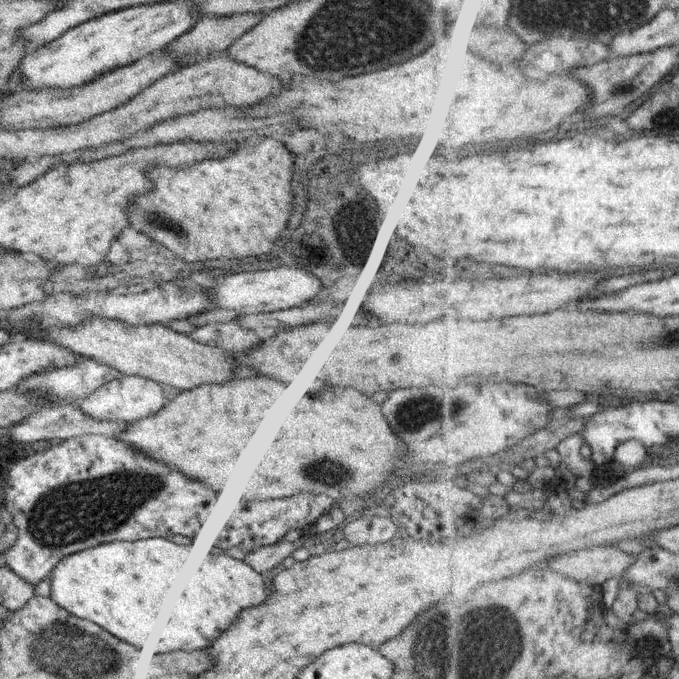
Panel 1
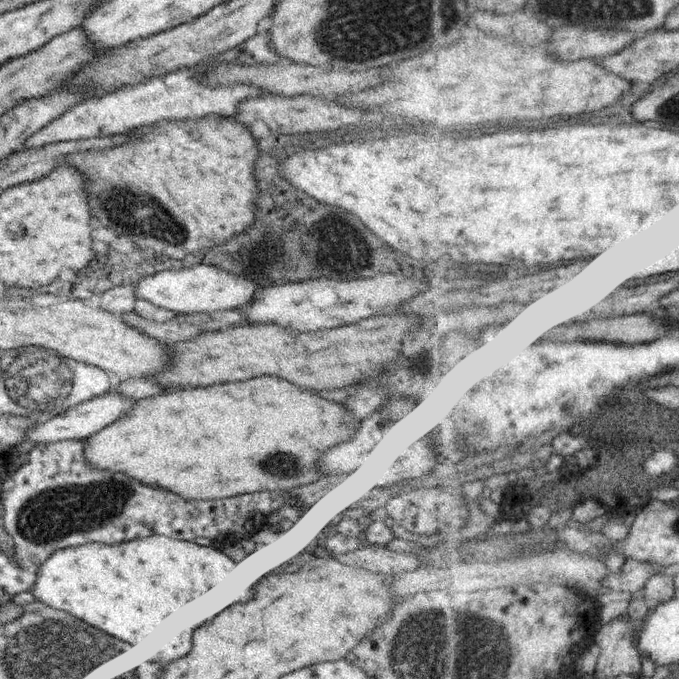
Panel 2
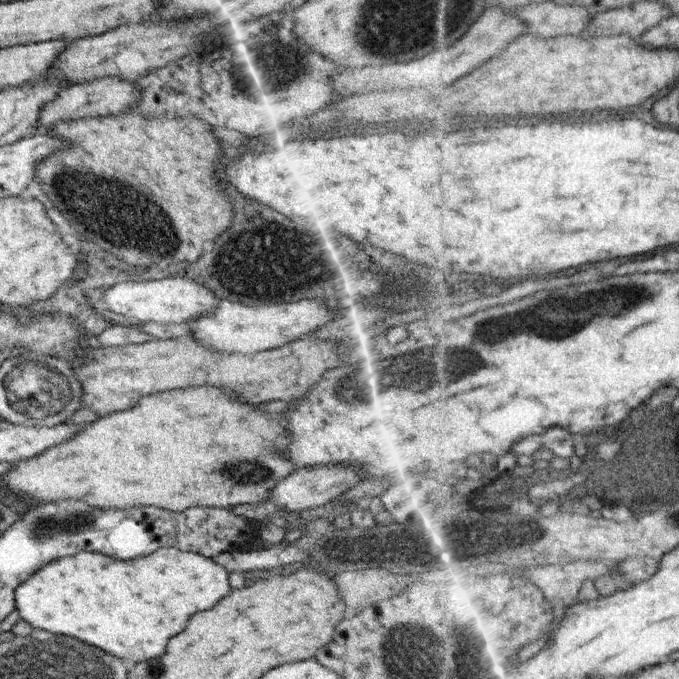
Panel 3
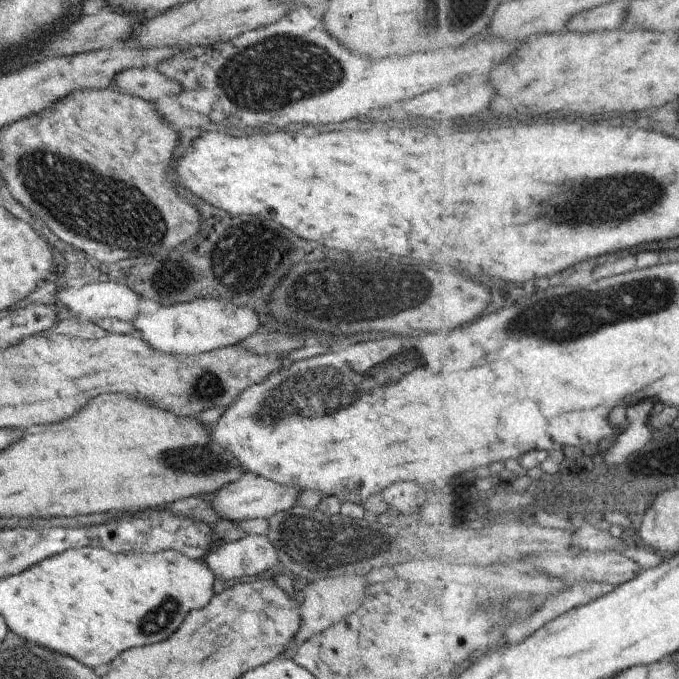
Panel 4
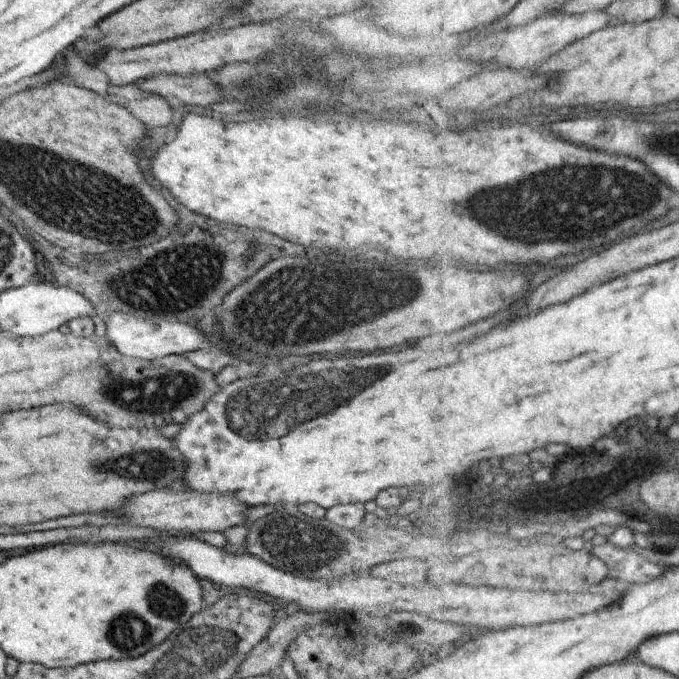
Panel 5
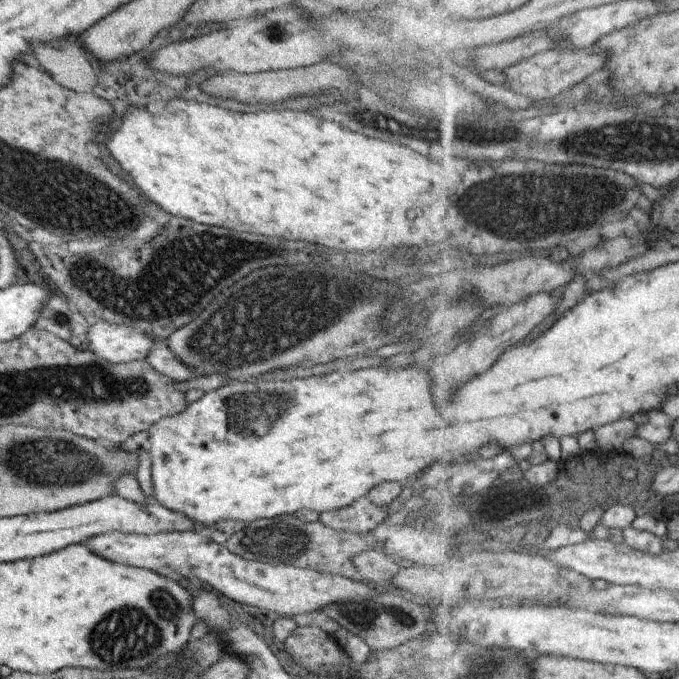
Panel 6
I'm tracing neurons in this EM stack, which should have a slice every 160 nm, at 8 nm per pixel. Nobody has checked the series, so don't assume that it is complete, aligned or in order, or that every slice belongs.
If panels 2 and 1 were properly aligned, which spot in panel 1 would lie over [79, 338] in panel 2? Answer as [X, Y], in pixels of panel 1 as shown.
[72, 337]

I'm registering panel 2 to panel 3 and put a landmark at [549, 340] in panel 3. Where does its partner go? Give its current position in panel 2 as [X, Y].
[560, 356]

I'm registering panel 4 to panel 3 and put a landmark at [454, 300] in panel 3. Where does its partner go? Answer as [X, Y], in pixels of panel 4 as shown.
[456, 304]

